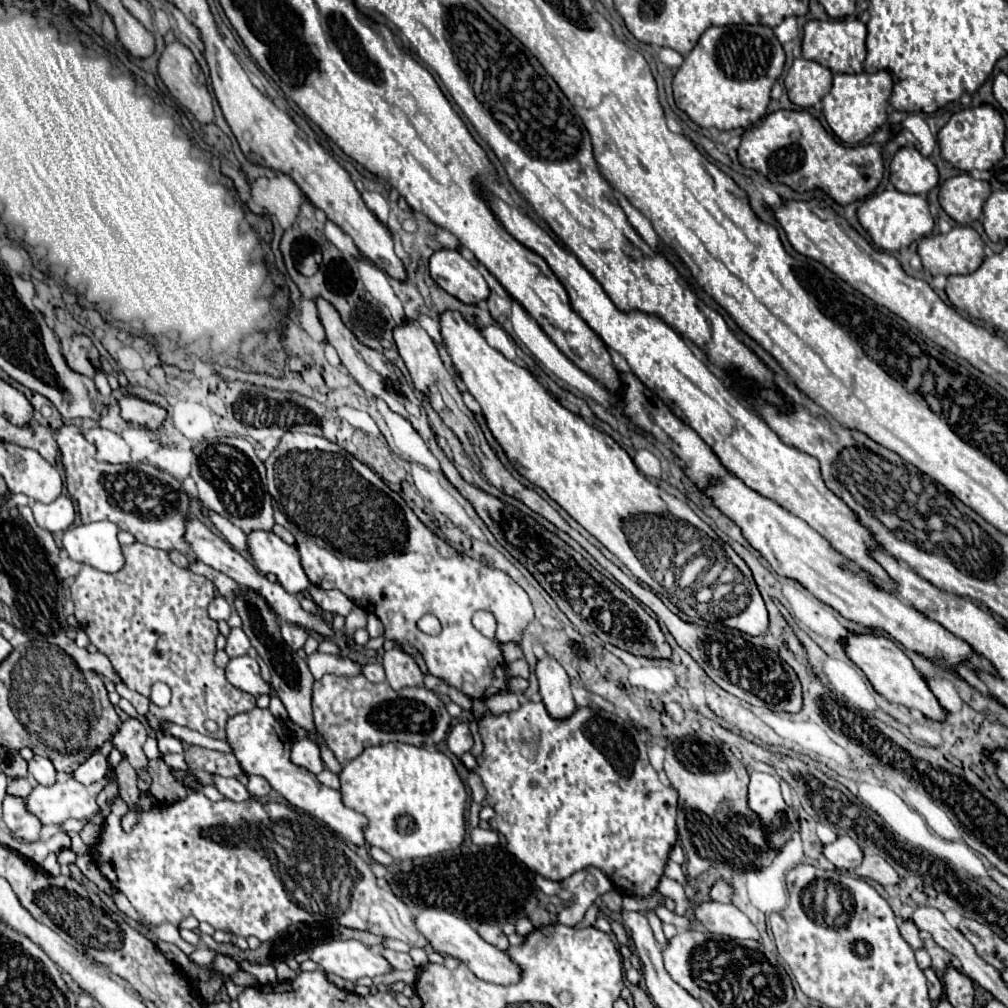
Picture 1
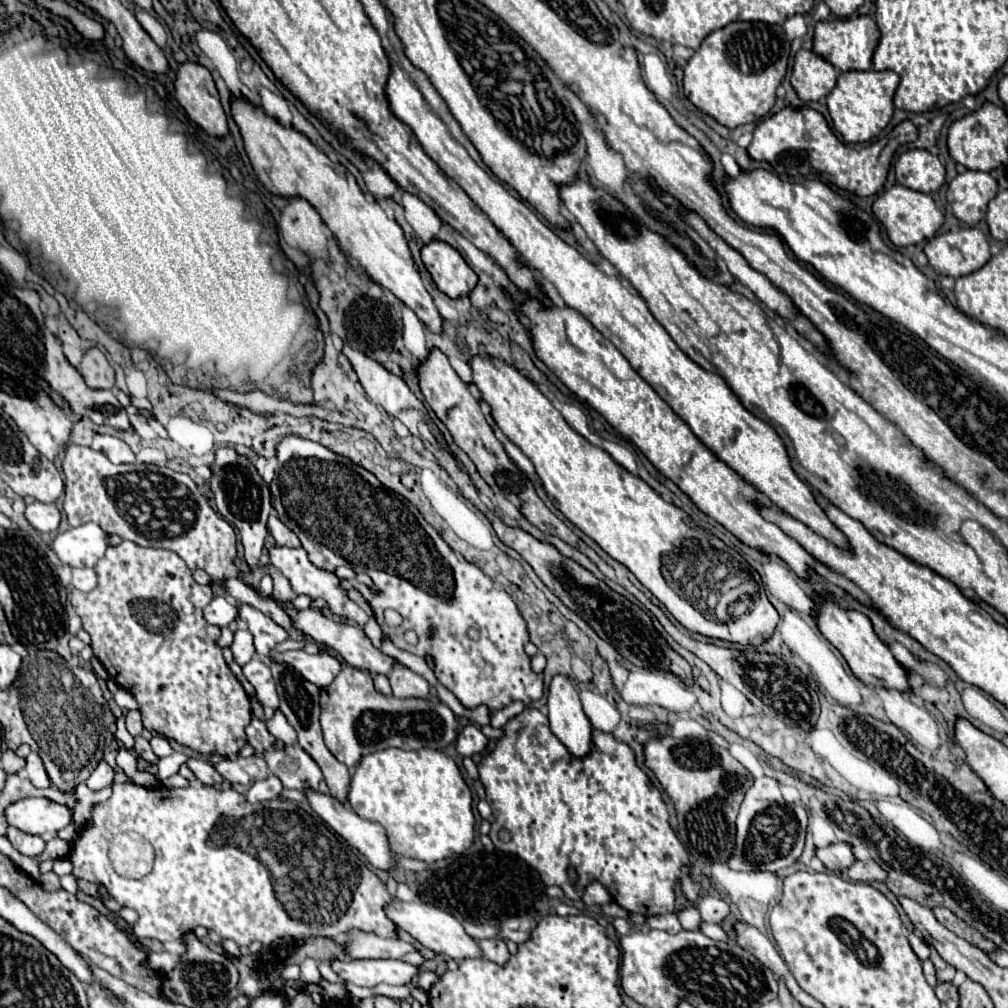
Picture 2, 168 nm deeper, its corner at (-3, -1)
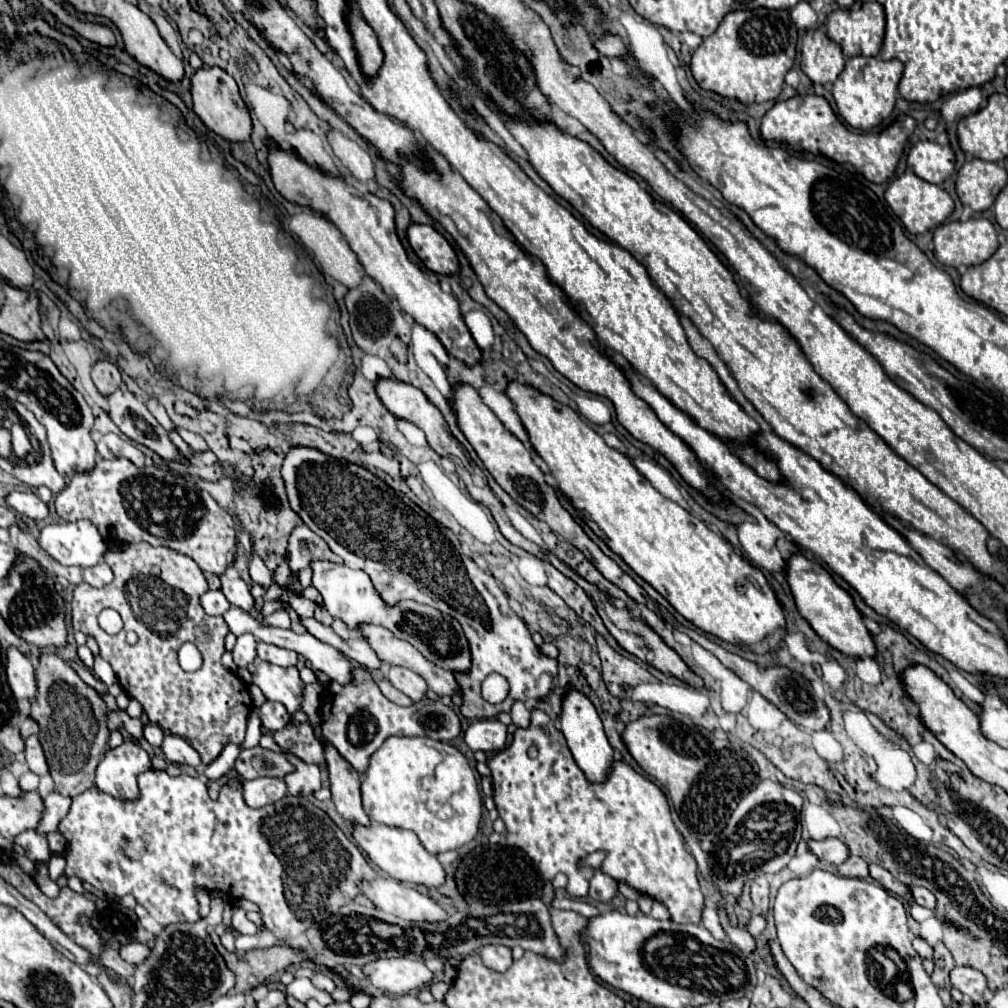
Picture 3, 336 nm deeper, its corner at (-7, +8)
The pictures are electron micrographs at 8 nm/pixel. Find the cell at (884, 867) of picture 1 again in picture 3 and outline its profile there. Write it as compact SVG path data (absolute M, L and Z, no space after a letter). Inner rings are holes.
M849 856L841 866L839 874L851 876L851 878L869 878L869 864L865 858L859 856Z

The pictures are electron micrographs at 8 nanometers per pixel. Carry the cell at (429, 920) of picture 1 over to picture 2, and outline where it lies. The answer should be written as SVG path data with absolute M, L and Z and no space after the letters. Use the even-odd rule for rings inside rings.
M393 899L389 905L385 905L385 913L387 917L401 929L405 929L411 937L415 937L423 947L441 953L441 955L449 955L453 959L469 959L469 957L481 957L479 945L465 933L463 925L451 917L449 913L445 913L439 907L433 907L429 903L405 903L399 899Z

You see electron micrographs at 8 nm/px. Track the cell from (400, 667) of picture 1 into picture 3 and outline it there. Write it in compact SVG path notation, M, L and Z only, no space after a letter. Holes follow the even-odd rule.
M391 666L389 672L387 672L387 680L397 688L401 690L403 694L407 694L413 702L421 700L427 692L427 682L415 674L413 670L409 668L401 668L401 666Z

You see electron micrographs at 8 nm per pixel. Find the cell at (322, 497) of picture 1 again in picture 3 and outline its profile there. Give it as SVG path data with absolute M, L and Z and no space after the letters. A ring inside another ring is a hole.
M301 444L291 446L283 462L281 476L285 482L291 508L317 536L321 536L327 542L331 552L343 558L343 562L349 568L359 568L369 574L377 594L387 606L397 606L401 600L415 600L421 604L429 604L441 610L443 614L449 614L461 624L471 650L471 668L467 672L455 672L455 680L463 692L463 706L461 706L463 716L471 720L495 718L499 710L509 712L515 700L521 702L539 700L551 692L553 680L557 676L557 662L541 654L541 650L531 640L529 628L509 606L509 598L501 590L499 582L491 574L483 572L471 558L467 558L461 552L461 544L449 528L441 524L437 526L437 522L431 520L413 500L407 498L405 502L403 496L391 490L383 480L373 476L367 468L351 464L341 458L333 458L321 452L319 448L301 446ZM491 672L499 672L501 676L505 676L511 686L509 696L505 702L501 702L501 706L493 706L481 698L481 682Z

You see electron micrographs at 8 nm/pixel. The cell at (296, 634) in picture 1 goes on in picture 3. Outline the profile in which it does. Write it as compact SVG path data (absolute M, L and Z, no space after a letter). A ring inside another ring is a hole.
M225 572L221 576L221 590L233 606L245 610L249 616L253 616L255 620L265 624L265 614L263 614L263 610L255 608L255 598L251 596L249 586L241 580L241 576L237 576L233 572Z

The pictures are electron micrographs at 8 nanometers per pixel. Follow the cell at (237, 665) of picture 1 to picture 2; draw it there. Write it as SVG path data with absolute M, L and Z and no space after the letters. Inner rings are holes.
M251 659L245 667L243 667L243 673L245 677L251 681L251 685L255 687L257 691L257 699L263 703L263 705L269 705L273 709L279 709L279 695L277 695L277 689L275 689L275 681L271 677L271 671L269 667L259 661L259 659Z

